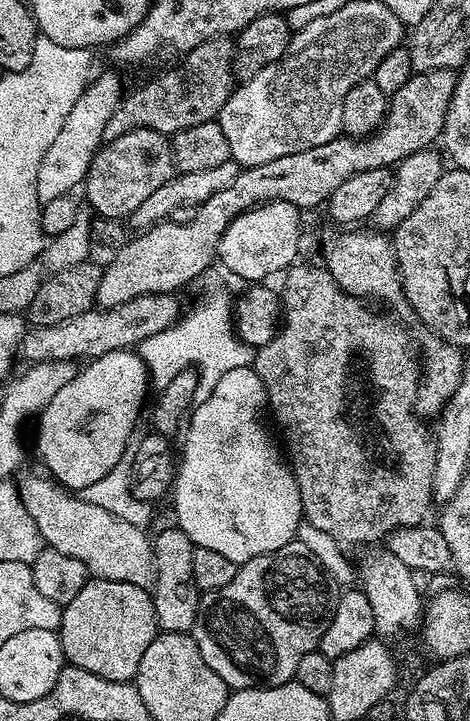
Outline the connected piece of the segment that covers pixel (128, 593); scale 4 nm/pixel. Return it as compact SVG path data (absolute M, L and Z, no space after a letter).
M89 578L86 586L82 586L82 590L78 590L78 594L74 594L74 598L63 605L58 635L65 661L71 667L90 670L90 674L98 674L107 680L131 681L138 670L138 662L142 662L142 654L146 654L146 646L150 646L150 642L158 635L151 591L143 584Z

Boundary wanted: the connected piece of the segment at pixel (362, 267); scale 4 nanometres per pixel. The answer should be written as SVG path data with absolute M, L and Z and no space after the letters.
M380 230L336 231L340 232L328 232L324 236L324 260L322 260L323 267L328 269L336 285L352 296L367 298L372 302L385 300L388 304L401 303L400 272L396 269L396 255L392 250L391 239Z

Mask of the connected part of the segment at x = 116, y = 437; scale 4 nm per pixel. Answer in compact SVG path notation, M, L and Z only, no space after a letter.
M147 375L84 376L75 378L44 407L38 417L36 448L44 459L47 471L56 482L68 490L93 486L117 465L124 451L130 448L128 439L140 420L140 407L150 389Z

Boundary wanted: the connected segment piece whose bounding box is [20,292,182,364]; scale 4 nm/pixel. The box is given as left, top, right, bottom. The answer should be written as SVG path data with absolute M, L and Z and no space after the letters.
M167 292L139 296L117 308L93 306L86 314L74 314L74 318L66 318L66 322L54 326L29 327L20 343L20 356L26 358L28 364L55 360L81 362L87 356L108 356L123 348L135 349L143 340L166 330L180 319L182 308L176 305L176 299Z

